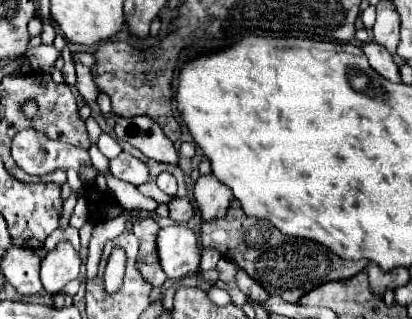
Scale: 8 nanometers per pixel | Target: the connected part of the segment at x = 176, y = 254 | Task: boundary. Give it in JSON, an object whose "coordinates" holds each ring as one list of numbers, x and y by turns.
{"coordinates":[[166,226,158,232,158,256,168,278,178,280,200,270,198,238,188,226]]}

